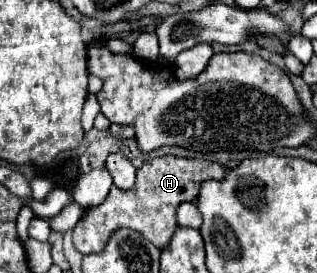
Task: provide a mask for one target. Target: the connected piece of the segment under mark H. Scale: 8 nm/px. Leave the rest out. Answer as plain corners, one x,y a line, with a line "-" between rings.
172,155
150,159
138,169
132,189
122,191
112,187
104,203
84,211
82,219
74,227
74,247
84,255
98,253
104,249
112,231
118,227
130,227
142,233
158,249
164,249
176,229
176,207
184,201
196,201
200,183
208,179
222,179
224,173
226,169
222,165
202,159
182,159

